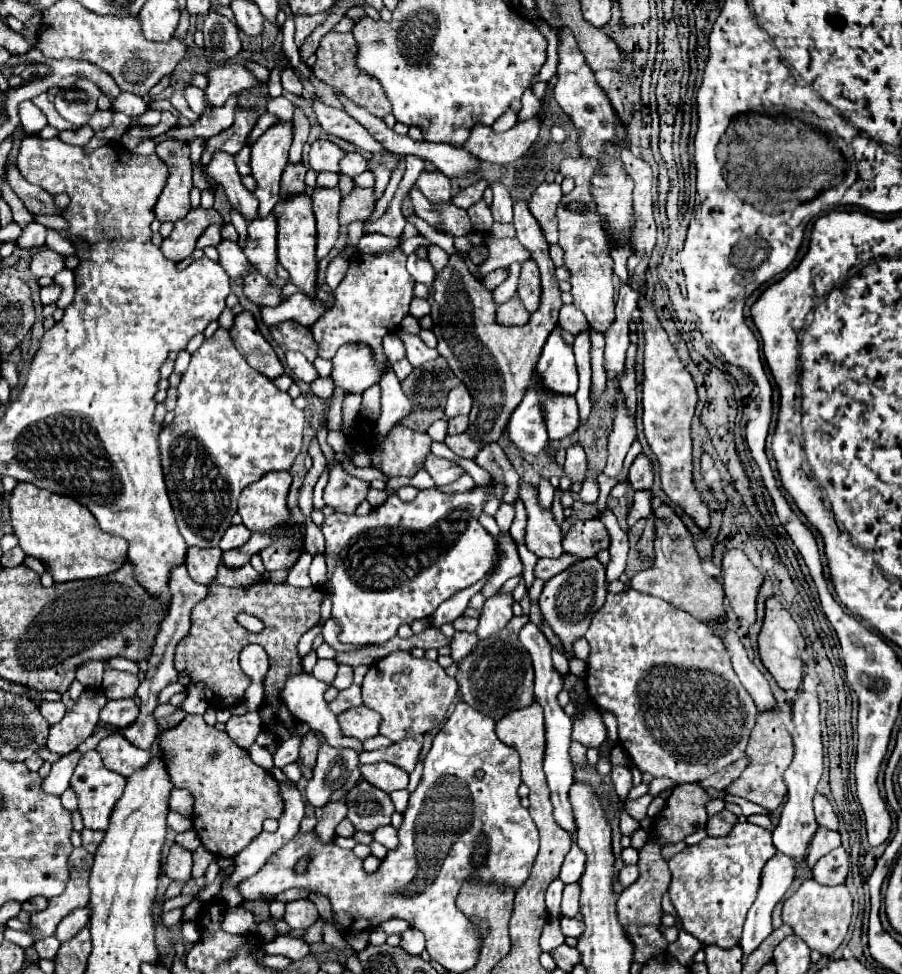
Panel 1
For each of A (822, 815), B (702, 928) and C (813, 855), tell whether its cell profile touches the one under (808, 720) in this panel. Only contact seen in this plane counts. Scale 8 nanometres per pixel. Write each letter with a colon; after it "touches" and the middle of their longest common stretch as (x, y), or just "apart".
A: touches (813, 810)
B: touches (772, 842)
C: touches (809, 842)

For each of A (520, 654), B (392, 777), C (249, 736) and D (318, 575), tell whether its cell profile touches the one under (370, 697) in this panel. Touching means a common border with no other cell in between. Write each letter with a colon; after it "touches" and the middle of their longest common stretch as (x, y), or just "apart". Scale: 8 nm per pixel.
A: touches (457, 684)
B: apart
C: apart
D: apart

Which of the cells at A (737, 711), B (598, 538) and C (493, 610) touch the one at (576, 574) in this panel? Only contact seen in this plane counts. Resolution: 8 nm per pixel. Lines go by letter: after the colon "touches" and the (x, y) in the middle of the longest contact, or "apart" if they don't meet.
A: touches (594, 613)
B: touches (586, 558)
C: apart

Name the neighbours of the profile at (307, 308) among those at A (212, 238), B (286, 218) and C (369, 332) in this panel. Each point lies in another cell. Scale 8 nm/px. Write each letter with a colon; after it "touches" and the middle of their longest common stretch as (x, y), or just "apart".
A: apart
B: touches (307, 296)
C: touches (319, 316)

